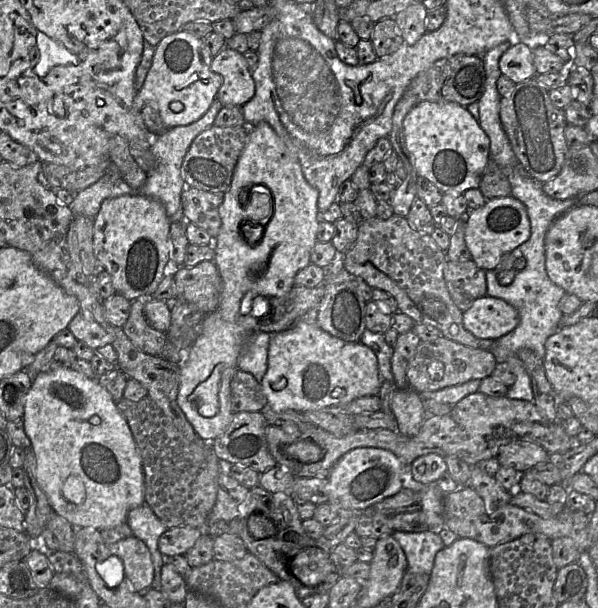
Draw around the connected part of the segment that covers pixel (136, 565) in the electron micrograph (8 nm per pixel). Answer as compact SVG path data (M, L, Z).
M135 536L108 544L112 555L117 556L123 563L124 580L136 592L150 588L154 579L154 566L146 544Z

